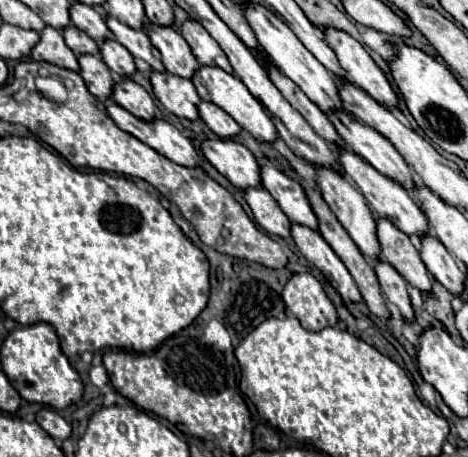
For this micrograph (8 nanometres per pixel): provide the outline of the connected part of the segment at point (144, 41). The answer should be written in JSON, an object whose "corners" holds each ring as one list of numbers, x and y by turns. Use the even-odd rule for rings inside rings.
{"corners":[[105,16,105,20,107,20,107,26,113,32,115,40,119,44,123,44,135,58,145,60,155,72,165,72,165,68,163,68,163,64,159,60,159,50,151,44,149,36,143,30,133,30,133,28,121,24,113,16]]}

